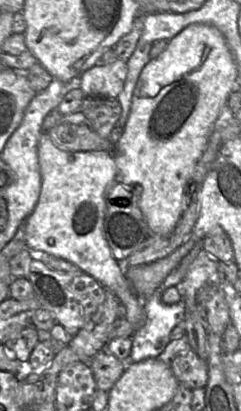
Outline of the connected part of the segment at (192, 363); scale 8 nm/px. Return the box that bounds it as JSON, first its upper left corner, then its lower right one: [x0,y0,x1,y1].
[170,349,208,389]

